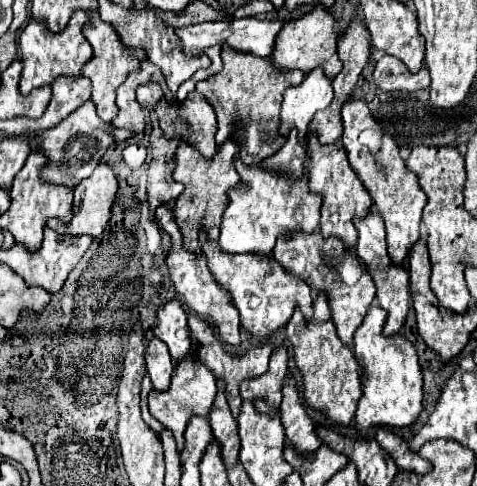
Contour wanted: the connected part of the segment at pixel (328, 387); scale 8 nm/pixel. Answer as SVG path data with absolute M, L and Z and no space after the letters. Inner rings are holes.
M319 293L315 303L313 303L313 317L311 321L305 321L303 313L297 311L293 313L291 321L285 327L287 341L293 345L293 355L295 363L303 375L303 397L305 403L327 415L333 423L347 427L351 419L355 417L357 401L361 397L361 387L359 387L359 363L355 361L351 349L343 345L335 333L335 325L331 321L331 311L327 307L327 297L325 293Z

